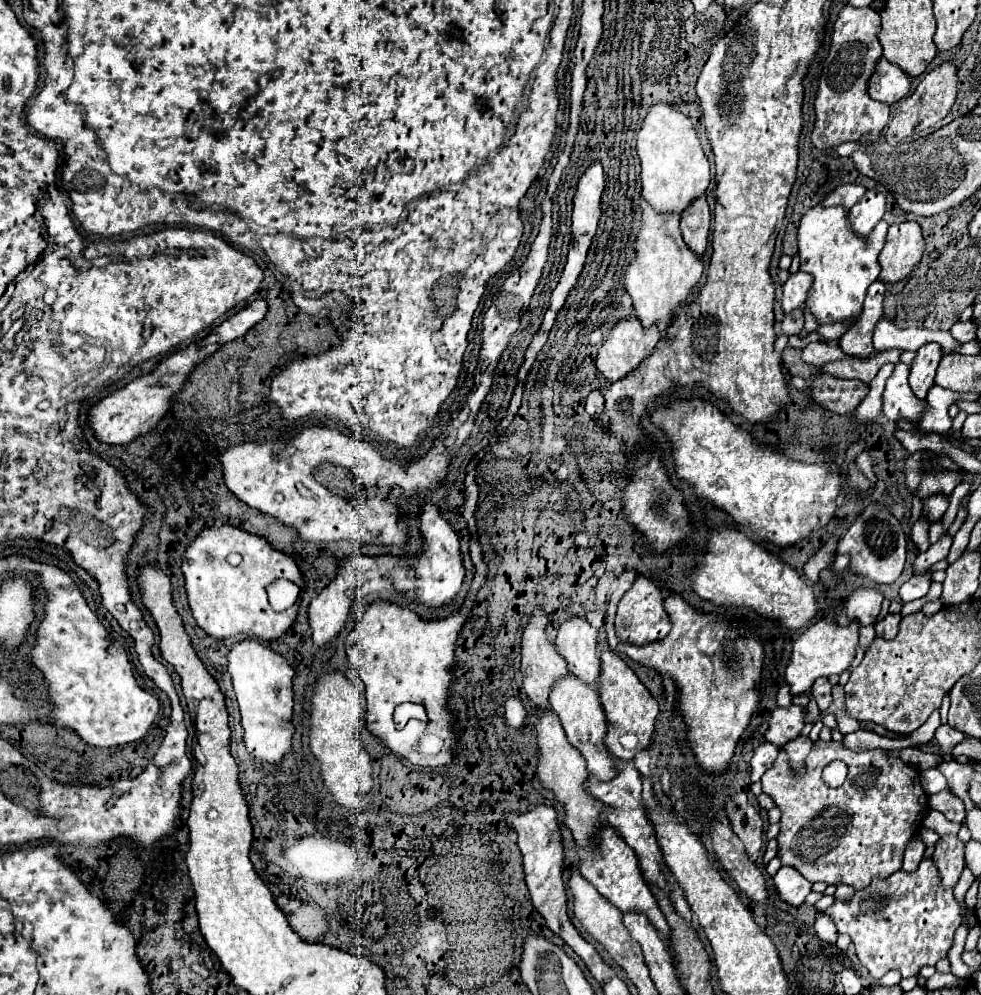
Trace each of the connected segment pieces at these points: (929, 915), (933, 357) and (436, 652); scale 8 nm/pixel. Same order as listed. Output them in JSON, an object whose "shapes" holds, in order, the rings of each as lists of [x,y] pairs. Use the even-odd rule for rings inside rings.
{"shapes":[[[[924,857],[922,863],[918,865],[918,869],[912,873],[906,873],[900,869],[886,879],[874,877],[868,887],[854,891],[852,899],[842,901],[836,897],[834,905],[822,913],[834,921],[838,933],[850,935],[860,963],[868,969],[868,973],[874,979],[880,979],[890,969],[900,971],[902,977],[912,977],[912,975],[918,975],[924,965],[936,965],[940,959],[946,957],[948,949],[952,947],[954,933],[962,923],[960,903],[956,901],[952,887],[942,885],[940,873],[938,873],[932,857]]],[[[926,343],[916,351],[916,359],[910,371],[910,387],[918,399],[926,399],[930,387],[934,385],[936,367],[942,359],[938,343]]],[[[376,599],[360,613],[354,631],[346,639],[350,663],[358,669],[366,685],[368,729],[412,765],[438,767],[456,759],[456,733],[450,723],[452,717],[446,709],[446,701],[450,683],[454,681],[454,649],[464,621],[466,615],[462,611],[438,619],[426,619],[398,603]],[[400,703],[426,707],[428,735],[406,733],[406,729],[394,727],[394,709]]]]}

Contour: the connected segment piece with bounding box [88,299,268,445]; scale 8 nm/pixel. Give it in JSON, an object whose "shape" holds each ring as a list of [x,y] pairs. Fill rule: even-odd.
{"shape":[[[254,299],[252,303],[248,303],[244,309],[240,309],[238,313],[234,313],[232,317],[228,317],[226,321],[222,321],[214,331],[210,331],[198,345],[192,343],[182,351],[176,351],[172,355],[168,355],[166,359],[162,359],[156,369],[150,375],[142,375],[134,381],[130,381],[124,389],[118,389],[110,395],[106,395],[104,399],[96,401],[90,411],[88,411],[88,423],[90,429],[94,431],[96,439],[100,443],[110,443],[110,445],[126,445],[132,439],[136,439],[138,435],[146,433],[148,429],[152,429],[162,417],[164,413],[170,409],[170,401],[172,397],[182,389],[184,379],[190,375],[190,371],[194,369],[194,365],[198,365],[202,359],[206,359],[208,355],[212,355],[220,345],[242,337],[250,327],[254,327],[268,311],[268,305],[264,299]]]}

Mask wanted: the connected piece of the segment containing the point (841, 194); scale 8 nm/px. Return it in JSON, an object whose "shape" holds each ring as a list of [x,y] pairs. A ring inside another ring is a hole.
{"shape":[[[848,183],[848,185],[840,185],[836,187],[830,195],[826,195],[822,203],[825,207],[836,205],[844,205],[844,209],[848,211],[862,195],[866,193],[866,189],[862,185],[854,185],[854,183]]]}

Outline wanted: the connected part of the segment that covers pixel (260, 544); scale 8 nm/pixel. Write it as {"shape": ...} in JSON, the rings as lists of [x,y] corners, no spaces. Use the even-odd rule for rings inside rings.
{"shape":[[[234,525],[204,527],[186,547],[182,557],[188,605],[198,627],[216,639],[250,635],[260,639],[278,639],[294,623],[292,613],[276,613],[268,605],[266,587],[276,579],[288,579],[304,585],[302,573],[290,555],[268,545],[266,539]]]}

